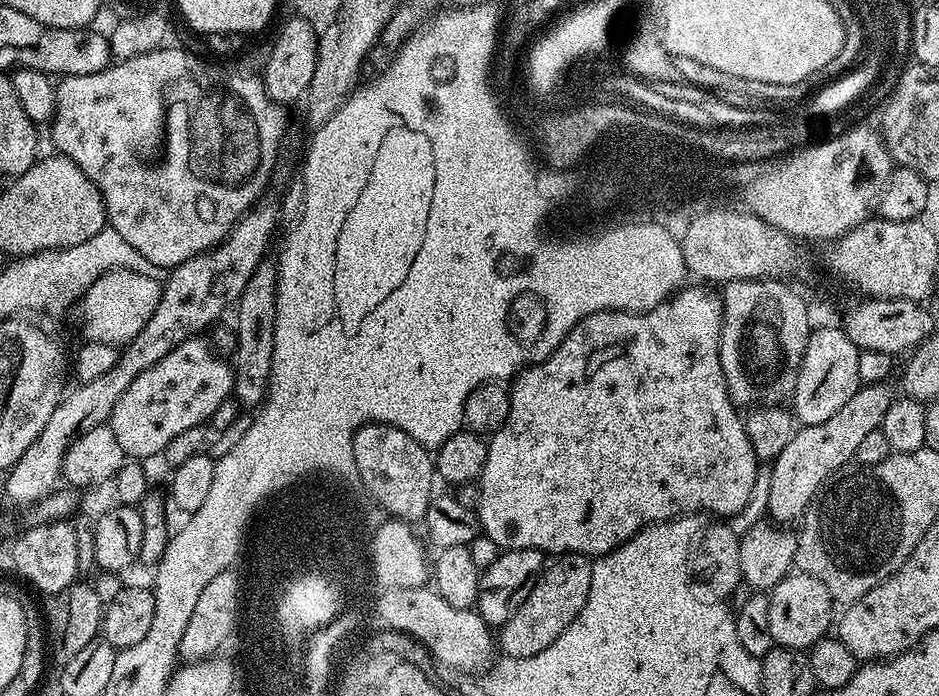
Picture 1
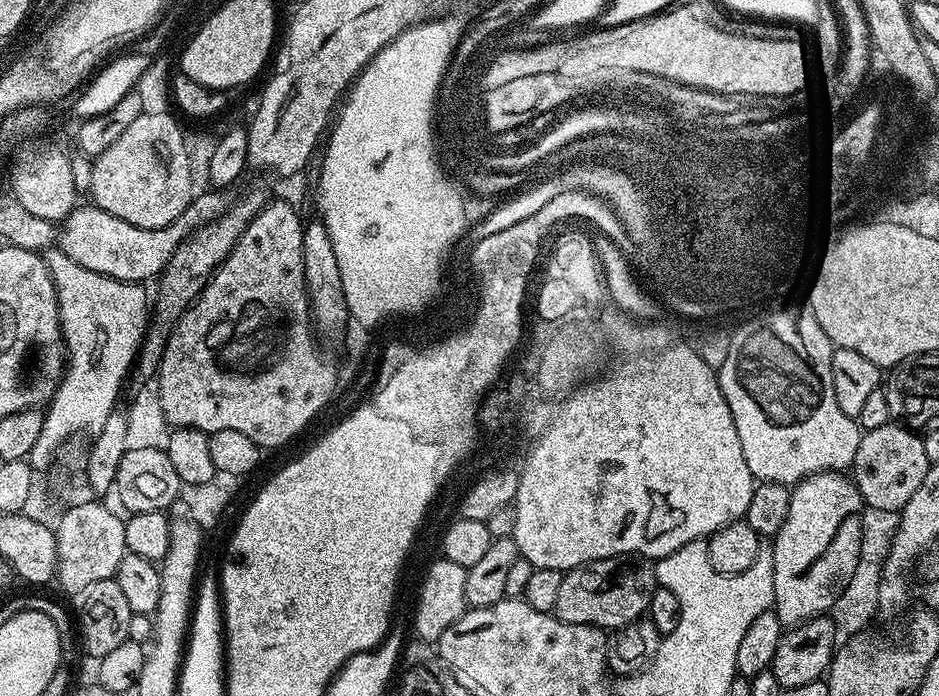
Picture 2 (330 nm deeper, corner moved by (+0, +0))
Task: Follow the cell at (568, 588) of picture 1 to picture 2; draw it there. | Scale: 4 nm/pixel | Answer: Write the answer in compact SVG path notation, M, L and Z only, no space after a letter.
M635 554L602 558L564 573L554 615L571 624L589 624L605 630L624 628L649 611L651 596L657 587L656 569L651 559Z

